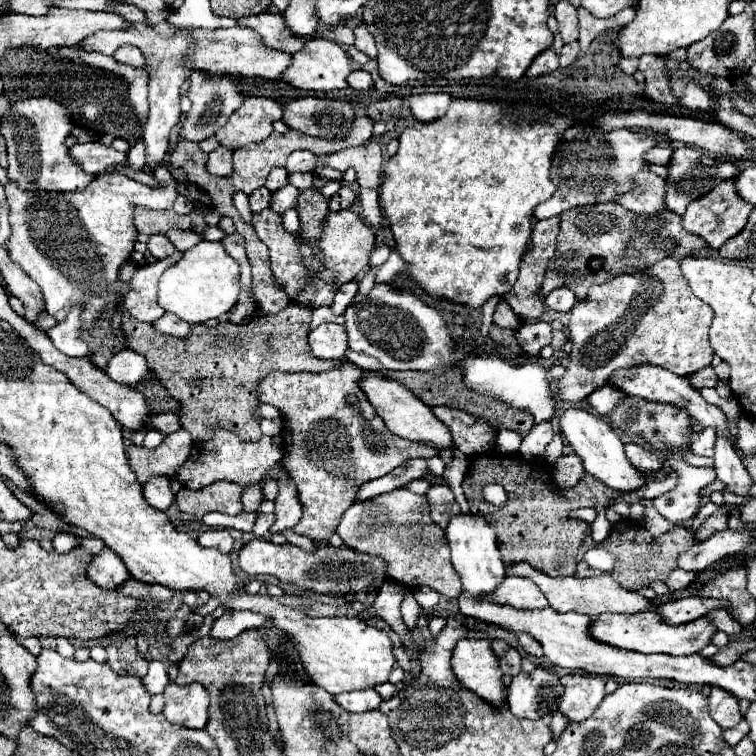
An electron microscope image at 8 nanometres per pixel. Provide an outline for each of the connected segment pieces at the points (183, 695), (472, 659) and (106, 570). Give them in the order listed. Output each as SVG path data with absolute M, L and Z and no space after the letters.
M172 682L164 690L162 714L172 724L194 728L194 730L204 730L208 722L208 706L210 706L208 692L200 684L178 686Z
M460 640L454 648L452 670L462 686L478 694L478 698L492 708L502 708L506 704L504 674L486 640Z
M104 548L102 554L92 558L88 576L92 578L92 582L96 582L106 590L116 590L118 586L122 586L126 580L132 578L120 556L114 554L110 548Z

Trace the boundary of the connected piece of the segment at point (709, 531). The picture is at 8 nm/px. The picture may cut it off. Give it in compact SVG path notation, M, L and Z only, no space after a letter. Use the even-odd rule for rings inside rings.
M722 506L720 510L716 510L716 514L712 514L698 530L698 540L706 540L710 538L712 534L720 532L720 530L726 530L726 518L730 518L730 510L734 510L734 506Z

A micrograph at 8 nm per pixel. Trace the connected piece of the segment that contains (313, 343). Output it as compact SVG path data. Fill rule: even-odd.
M322 324L308 334L310 350L316 358L324 360L342 360L348 348L344 326L340 324Z

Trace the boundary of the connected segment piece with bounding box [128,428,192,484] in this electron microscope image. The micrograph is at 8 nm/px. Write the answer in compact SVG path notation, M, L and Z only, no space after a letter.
M180 428L174 434L168 434L154 450L132 444L128 450L128 462L138 476L138 482L146 484L150 476L172 476L174 470L186 462L190 450L192 438Z

